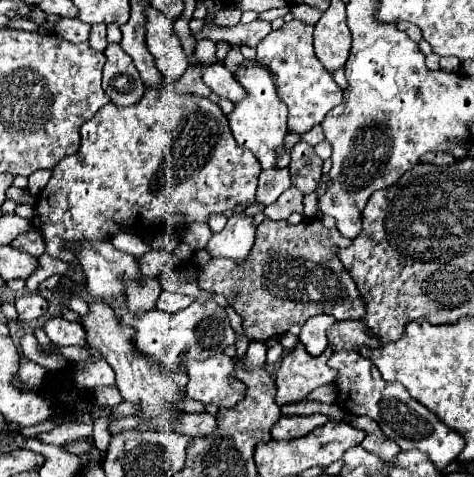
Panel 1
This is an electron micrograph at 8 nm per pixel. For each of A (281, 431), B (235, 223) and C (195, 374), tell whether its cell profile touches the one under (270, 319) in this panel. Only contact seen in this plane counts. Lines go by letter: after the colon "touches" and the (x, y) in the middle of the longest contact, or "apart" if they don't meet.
A: apart
B: touches (247, 255)
C: apart

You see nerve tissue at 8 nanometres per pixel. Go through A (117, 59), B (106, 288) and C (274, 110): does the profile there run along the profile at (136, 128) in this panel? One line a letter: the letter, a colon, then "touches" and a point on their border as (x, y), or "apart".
A: touches (129, 105)
B: touches (83, 239)
C: touches (242, 146)

